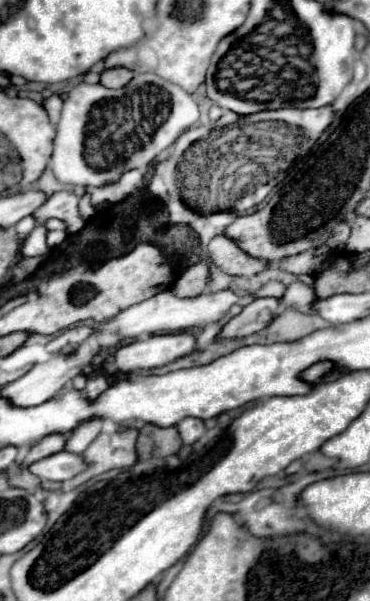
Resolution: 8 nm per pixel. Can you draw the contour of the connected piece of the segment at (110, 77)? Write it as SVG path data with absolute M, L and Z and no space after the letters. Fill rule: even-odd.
M111 68L111 70L105 70L101 74L101 84L107 86L107 88L123 88L131 82L131 78L135 76L133 70L127 70L127 68Z

